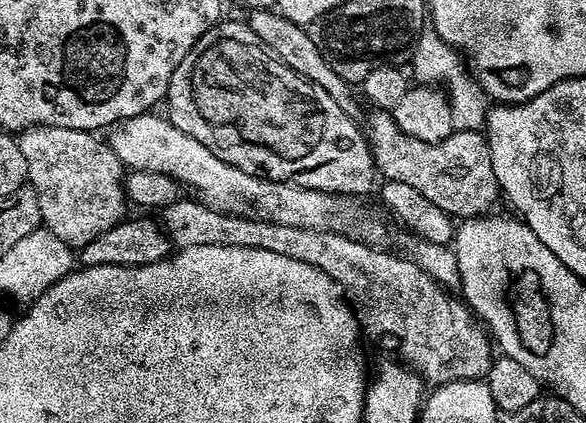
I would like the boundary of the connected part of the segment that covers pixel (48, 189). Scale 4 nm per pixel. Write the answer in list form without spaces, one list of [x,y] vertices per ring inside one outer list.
[[[37,126],[18,135],[21,153],[27,165],[27,180],[37,192],[37,204],[41,204],[42,225],[57,240],[72,248],[82,248],[97,236],[109,232],[128,213],[129,199],[124,191],[125,167],[114,154],[113,148],[98,133],[77,128],[53,128]]]

